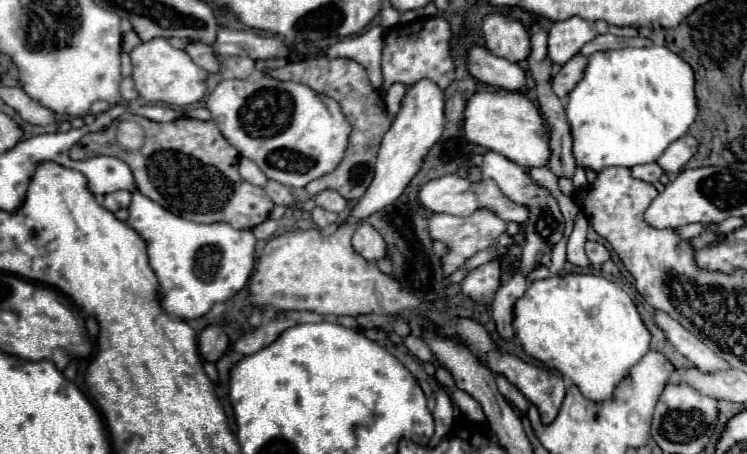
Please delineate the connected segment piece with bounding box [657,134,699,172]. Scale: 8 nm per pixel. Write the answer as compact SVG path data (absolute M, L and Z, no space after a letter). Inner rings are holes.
M683 136L679 140L675 140L665 152L663 156L657 160L657 164L665 170L665 172L681 172L683 166L693 158L695 150L697 150L699 142L693 136Z

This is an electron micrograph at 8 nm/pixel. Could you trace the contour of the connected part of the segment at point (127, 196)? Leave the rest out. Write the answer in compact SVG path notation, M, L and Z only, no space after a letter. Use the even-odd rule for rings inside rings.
M117 190L111 194L105 194L103 198L103 208L107 208L109 212L117 212L119 208L127 208L131 202L131 192L127 190Z

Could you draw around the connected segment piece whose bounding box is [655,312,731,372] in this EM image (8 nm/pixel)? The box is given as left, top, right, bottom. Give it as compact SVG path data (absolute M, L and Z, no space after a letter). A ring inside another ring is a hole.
M657 312L655 322L667 334L669 342L677 348L677 352L681 352L685 358L689 358L699 370L721 372L721 370L731 368L729 362L719 358L711 348L707 348L697 336L693 336L689 330L685 330L679 322L675 322L673 318L667 318L667 314Z

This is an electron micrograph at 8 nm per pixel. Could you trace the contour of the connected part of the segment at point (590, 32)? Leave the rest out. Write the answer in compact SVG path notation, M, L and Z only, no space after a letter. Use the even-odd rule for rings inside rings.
M579 16L555 22L549 30L549 58L563 66L595 36L595 26Z

